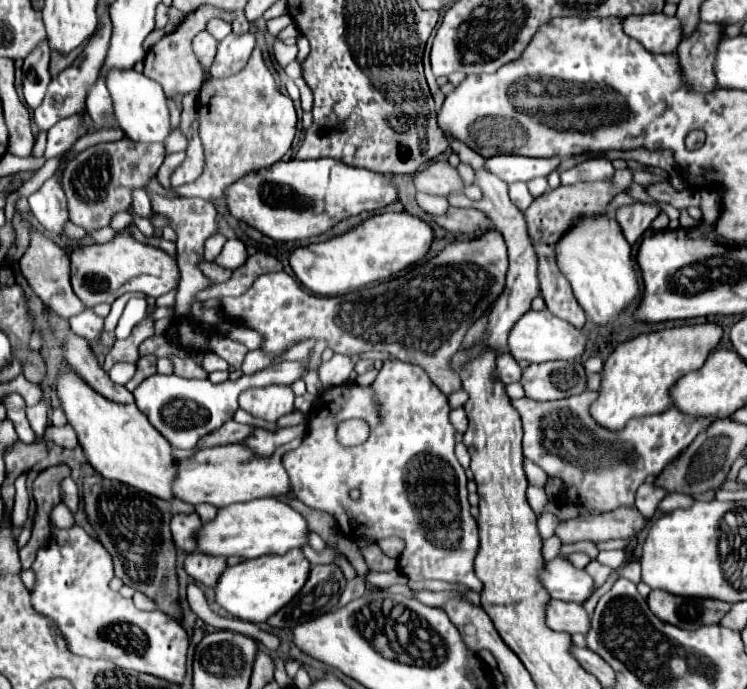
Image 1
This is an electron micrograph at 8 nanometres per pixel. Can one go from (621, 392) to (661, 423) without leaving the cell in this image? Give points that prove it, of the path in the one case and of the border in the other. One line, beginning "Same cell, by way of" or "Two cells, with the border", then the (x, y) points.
Two cells, with the border (623, 429), (623, 427), (632, 418), (647, 415), (656, 415), (657, 413), (662, 413), (663, 411), (670, 409), (672, 406)

